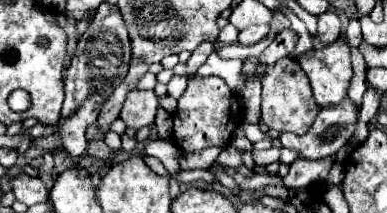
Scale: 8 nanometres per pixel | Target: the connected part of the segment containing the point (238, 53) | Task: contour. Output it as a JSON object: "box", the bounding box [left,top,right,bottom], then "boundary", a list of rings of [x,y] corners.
{"box":[216,31,277,59],"boundary":[[[271,31],[271,33],[267,35],[267,38],[253,46],[243,46],[239,44],[224,45],[219,51],[216,52],[224,59],[245,59],[250,56],[258,57],[264,49],[269,46],[271,39],[273,39],[275,35],[277,35],[277,33],[275,33],[275,31]]]}

